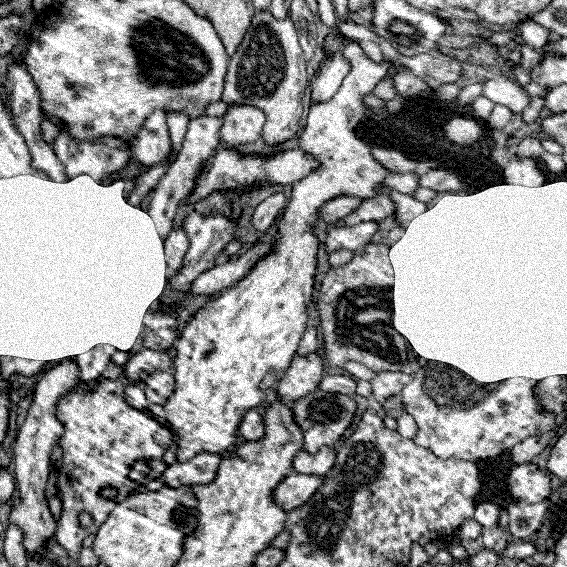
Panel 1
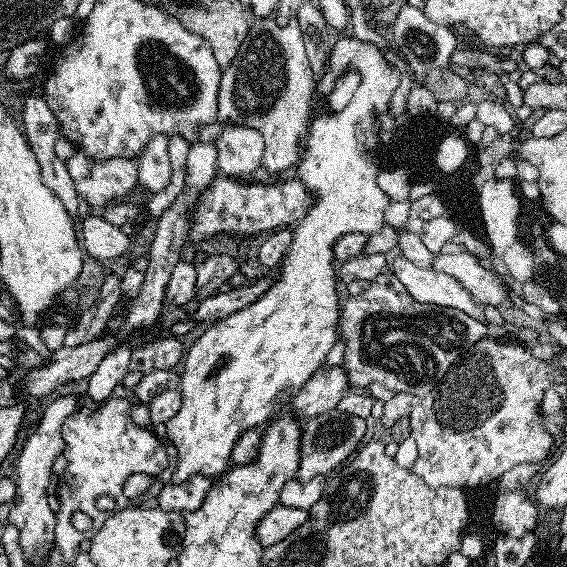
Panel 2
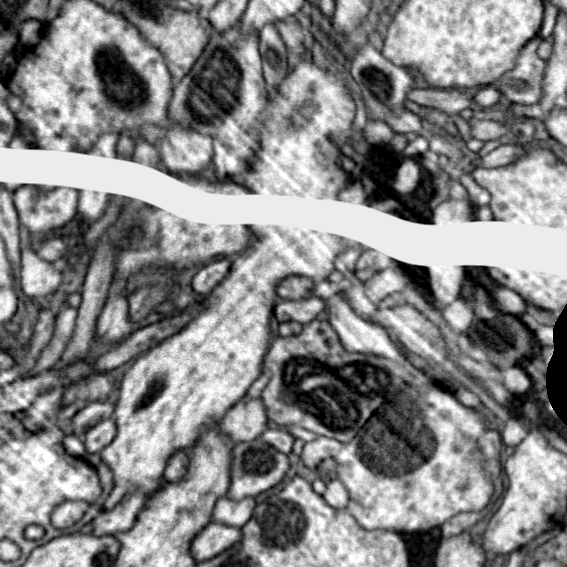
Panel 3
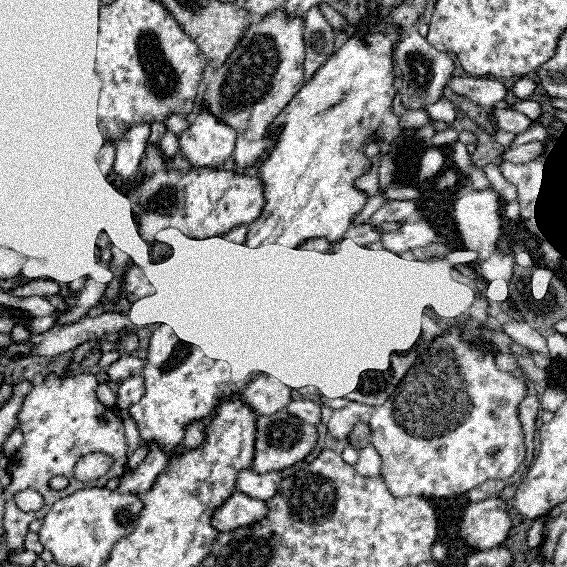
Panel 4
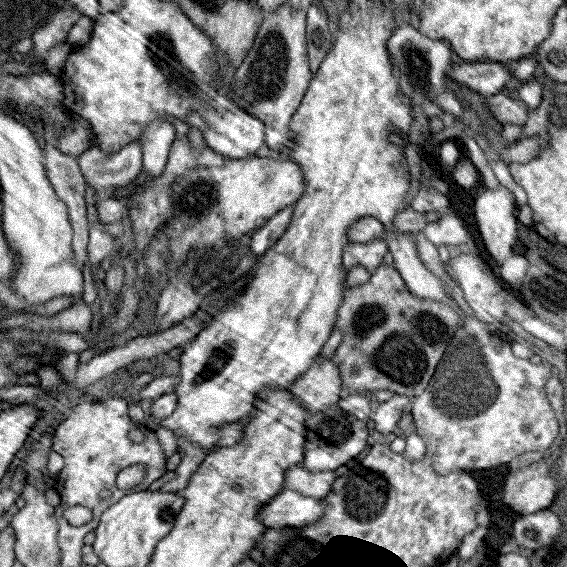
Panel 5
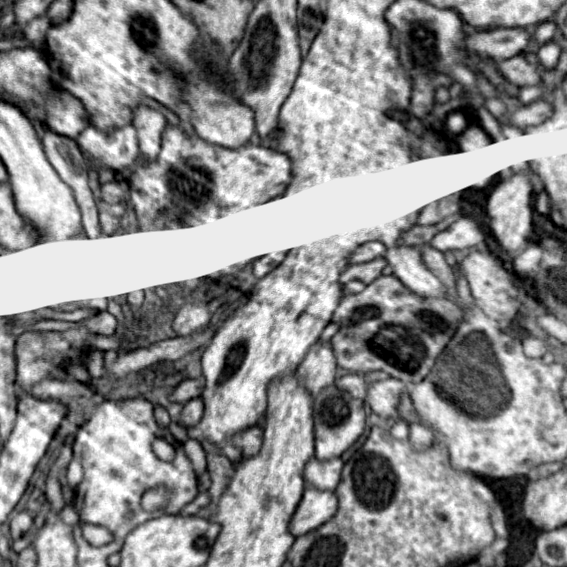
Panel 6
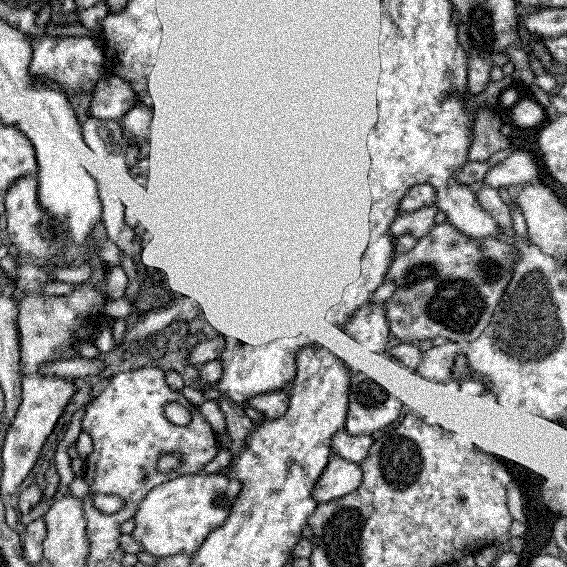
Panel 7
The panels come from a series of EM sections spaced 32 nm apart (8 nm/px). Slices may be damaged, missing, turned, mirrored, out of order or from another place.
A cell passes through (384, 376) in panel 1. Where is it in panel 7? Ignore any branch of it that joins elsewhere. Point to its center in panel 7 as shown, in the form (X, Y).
(438, 363)

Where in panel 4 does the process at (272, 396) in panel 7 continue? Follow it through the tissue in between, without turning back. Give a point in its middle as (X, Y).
(195, 435)

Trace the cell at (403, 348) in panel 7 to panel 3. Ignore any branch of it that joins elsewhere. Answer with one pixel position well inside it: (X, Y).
(276, 439)

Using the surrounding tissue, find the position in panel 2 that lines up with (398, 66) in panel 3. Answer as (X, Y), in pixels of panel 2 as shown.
(444, 26)

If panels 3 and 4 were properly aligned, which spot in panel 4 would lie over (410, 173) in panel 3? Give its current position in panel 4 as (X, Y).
(434, 163)

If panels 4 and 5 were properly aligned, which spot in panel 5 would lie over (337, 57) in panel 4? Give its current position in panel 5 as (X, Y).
(335, 54)

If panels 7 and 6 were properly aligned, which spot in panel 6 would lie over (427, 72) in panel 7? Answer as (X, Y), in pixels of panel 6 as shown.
(367, 93)

